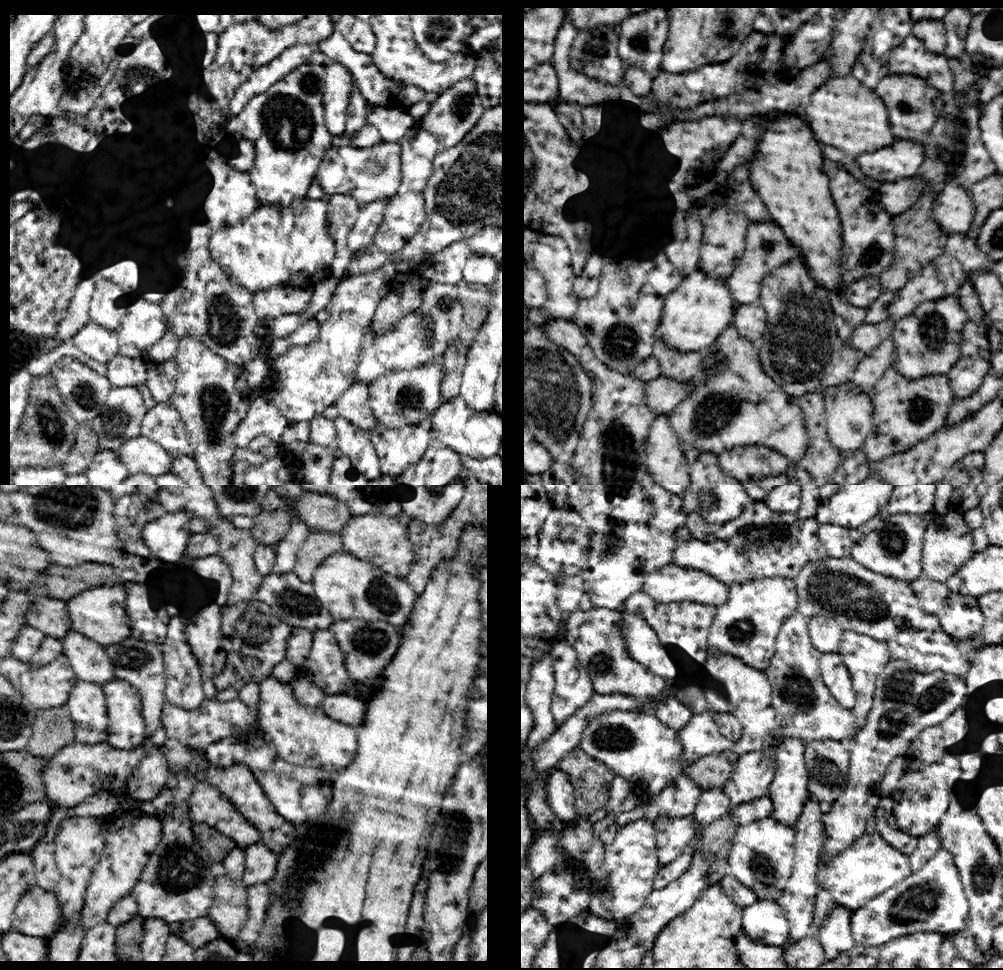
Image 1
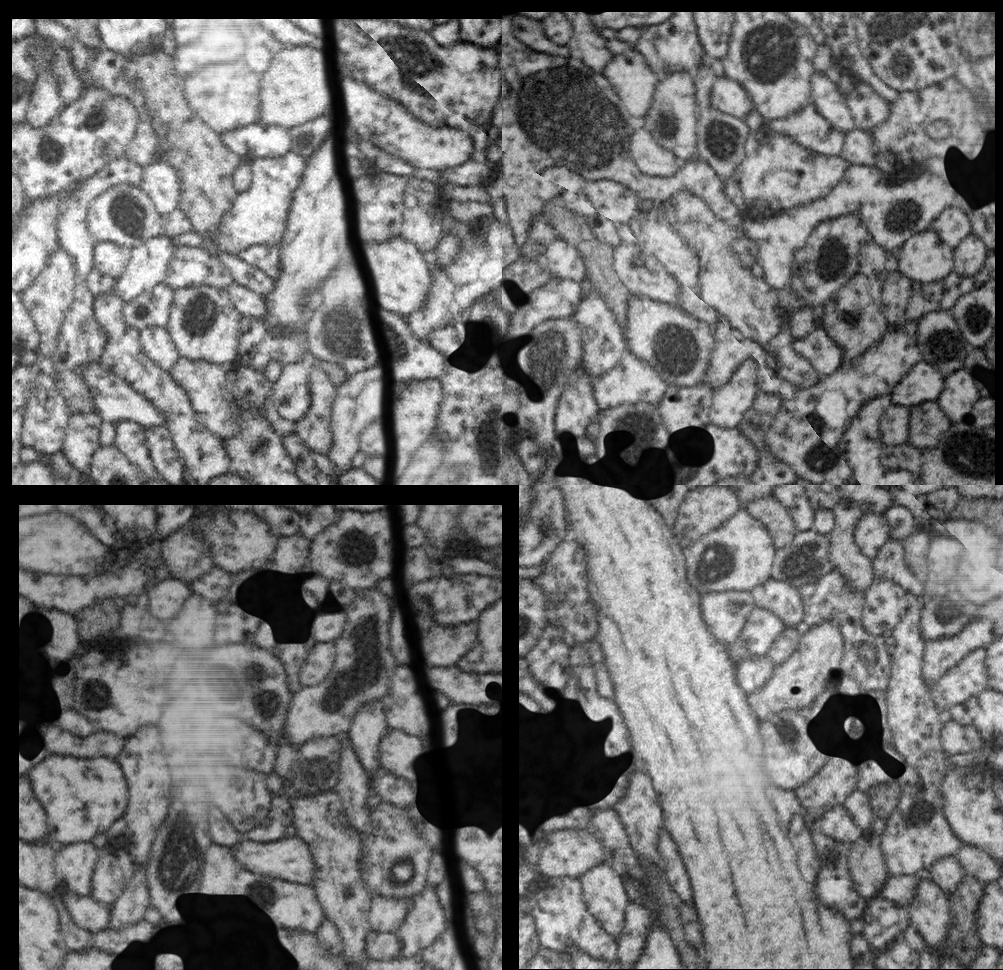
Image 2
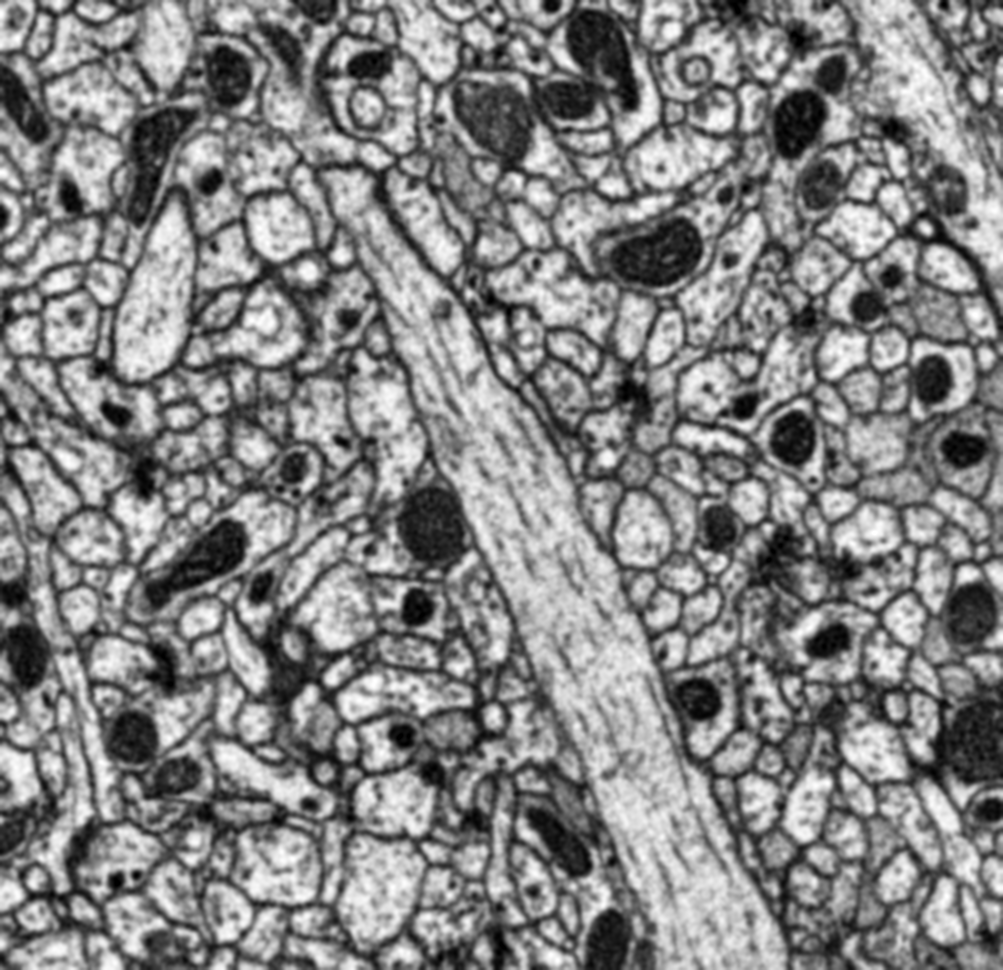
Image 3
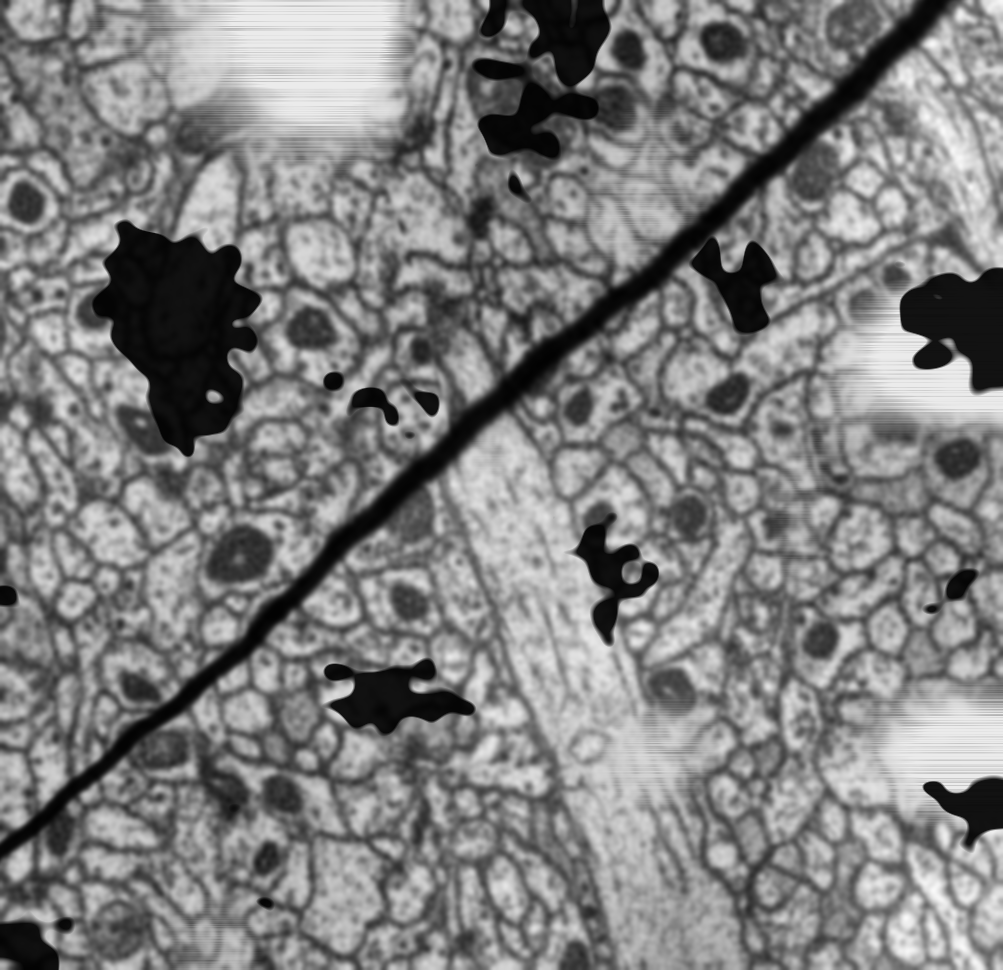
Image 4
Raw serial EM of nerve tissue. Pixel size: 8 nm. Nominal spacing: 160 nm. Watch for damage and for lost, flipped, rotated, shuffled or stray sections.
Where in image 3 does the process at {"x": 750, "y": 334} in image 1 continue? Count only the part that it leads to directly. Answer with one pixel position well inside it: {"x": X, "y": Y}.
{"x": 222, "y": 311}

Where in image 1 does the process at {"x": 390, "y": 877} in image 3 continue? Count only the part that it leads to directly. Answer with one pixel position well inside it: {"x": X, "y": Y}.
{"x": 697, "y": 954}

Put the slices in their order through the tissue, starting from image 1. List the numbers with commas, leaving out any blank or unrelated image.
1, 2, 4, 3

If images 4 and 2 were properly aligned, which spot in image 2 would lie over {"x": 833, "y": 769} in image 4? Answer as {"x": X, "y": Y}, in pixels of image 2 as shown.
{"x": 947, "y": 803}

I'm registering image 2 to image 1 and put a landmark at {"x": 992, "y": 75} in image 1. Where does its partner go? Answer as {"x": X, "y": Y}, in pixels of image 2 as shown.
{"x": 126, "y": 59}

